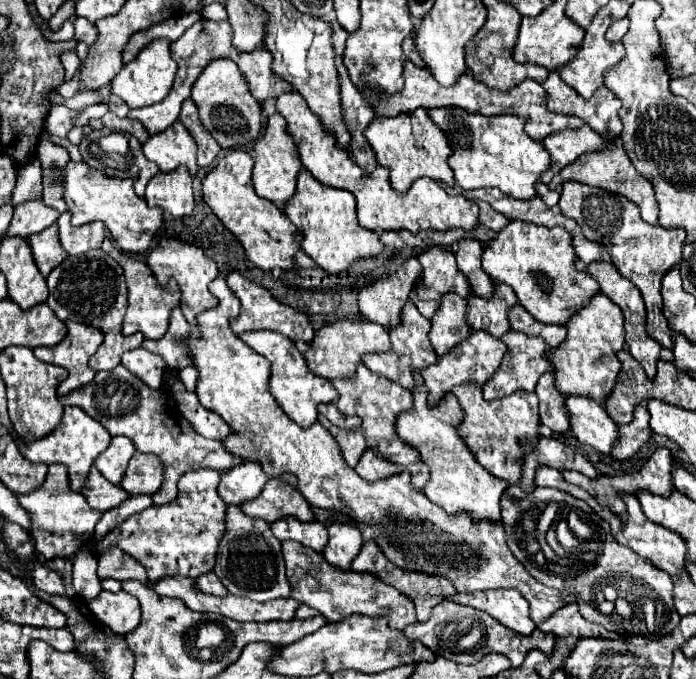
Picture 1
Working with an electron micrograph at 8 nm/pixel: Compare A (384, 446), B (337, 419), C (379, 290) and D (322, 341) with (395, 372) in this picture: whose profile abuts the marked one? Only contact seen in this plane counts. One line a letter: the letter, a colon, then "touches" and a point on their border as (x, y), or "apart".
A: touches (385, 377)
B: apart
C: touches (400, 315)
D: touches (380, 351)

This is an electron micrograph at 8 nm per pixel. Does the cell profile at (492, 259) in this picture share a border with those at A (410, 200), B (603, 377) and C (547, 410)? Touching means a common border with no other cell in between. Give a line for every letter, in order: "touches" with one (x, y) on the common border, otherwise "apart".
A: touches (478, 212)
B: touches (581, 307)
C: apart

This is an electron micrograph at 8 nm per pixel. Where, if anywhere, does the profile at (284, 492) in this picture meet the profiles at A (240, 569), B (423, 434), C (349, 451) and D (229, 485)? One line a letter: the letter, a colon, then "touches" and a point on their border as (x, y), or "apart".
A: touches (254, 517)
B: apart
C: apart
D: touches (257, 496)

